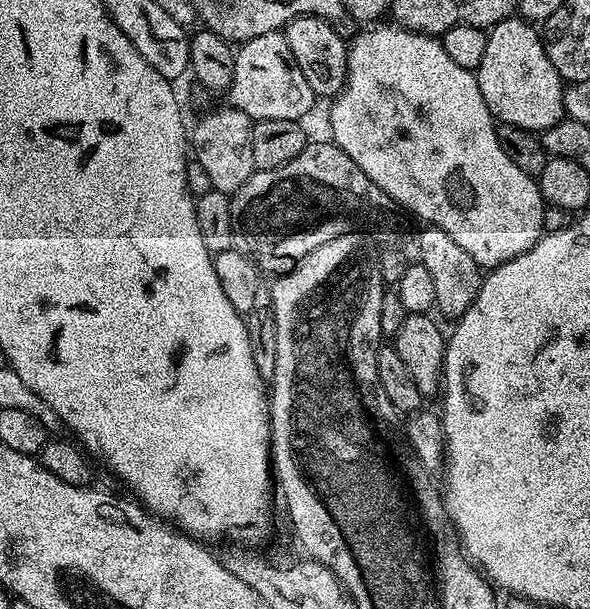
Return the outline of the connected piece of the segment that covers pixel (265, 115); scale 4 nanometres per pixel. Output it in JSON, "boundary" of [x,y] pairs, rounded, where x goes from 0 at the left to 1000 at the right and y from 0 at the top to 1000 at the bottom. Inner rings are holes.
{"boundary":[[[480,49],[444,54],[444,61],[419,64],[398,79],[395,133],[383,148],[385,167],[417,186],[429,199],[514,197],[514,189],[522,182],[515,169],[454,169],[461,163],[461,143],[469,143],[475,149],[490,149],[495,156],[517,148],[515,128],[492,87],[492,74],[485,74]]]}

